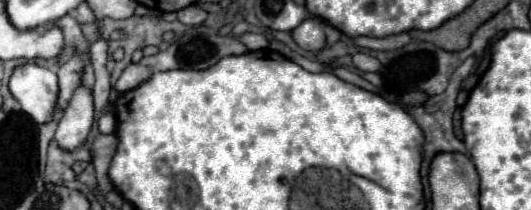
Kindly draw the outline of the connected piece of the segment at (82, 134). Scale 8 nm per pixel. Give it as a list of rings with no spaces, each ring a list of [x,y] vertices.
[[[80,86],[74,92],[68,108],[64,110],[62,120],[58,122],[54,140],[62,150],[74,152],[86,142],[92,124],[94,124],[92,92],[86,86]]]

